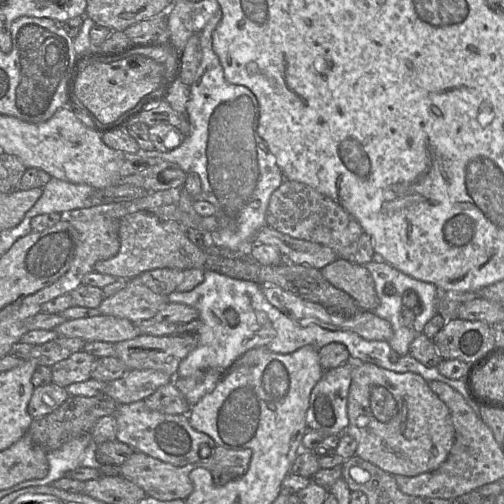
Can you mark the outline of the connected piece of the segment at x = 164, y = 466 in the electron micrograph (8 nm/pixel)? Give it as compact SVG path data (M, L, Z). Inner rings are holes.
M134 452L122 465L121 476L159 501L185 500L194 490L189 474L200 461L182 467Z

